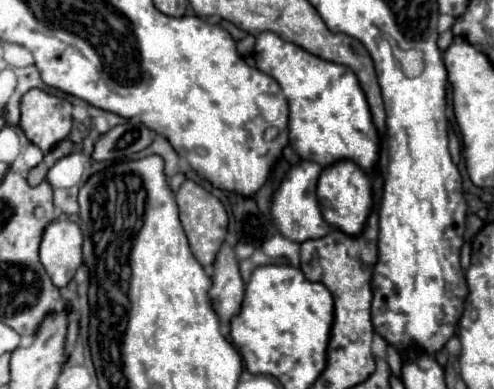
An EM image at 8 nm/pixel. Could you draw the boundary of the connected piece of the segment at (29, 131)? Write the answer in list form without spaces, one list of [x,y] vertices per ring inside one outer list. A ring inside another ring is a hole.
[[[30,89],[22,97],[20,127],[34,145],[48,153],[58,141],[70,135],[72,105],[42,89]]]

